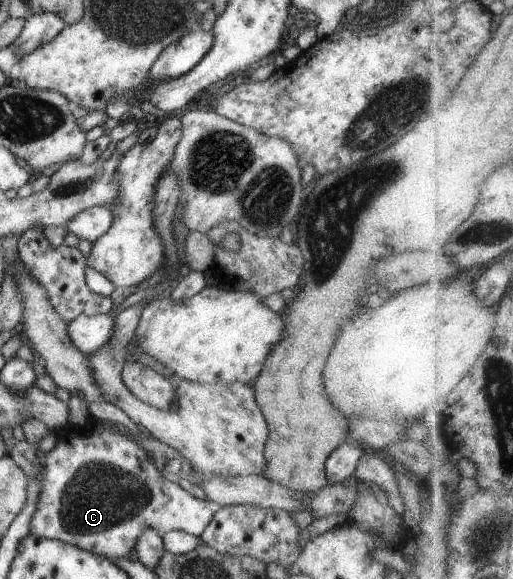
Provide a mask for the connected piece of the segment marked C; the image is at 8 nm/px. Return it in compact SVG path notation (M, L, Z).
M92 421L75 428L63 427L52 432L56 443L48 452L36 449L40 463L40 491L29 519L31 536L61 541L89 551L110 561L132 556L133 546L141 530L153 529L162 537L167 531L185 531L199 538L213 513L220 507L189 494L184 488L161 476L147 451L113 423L103 426Z

